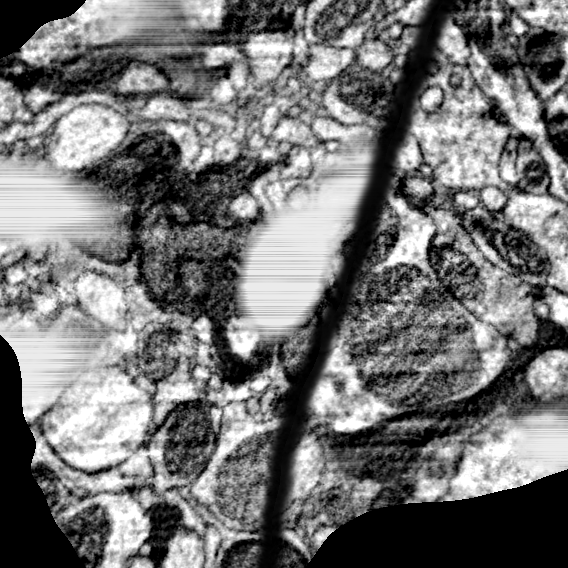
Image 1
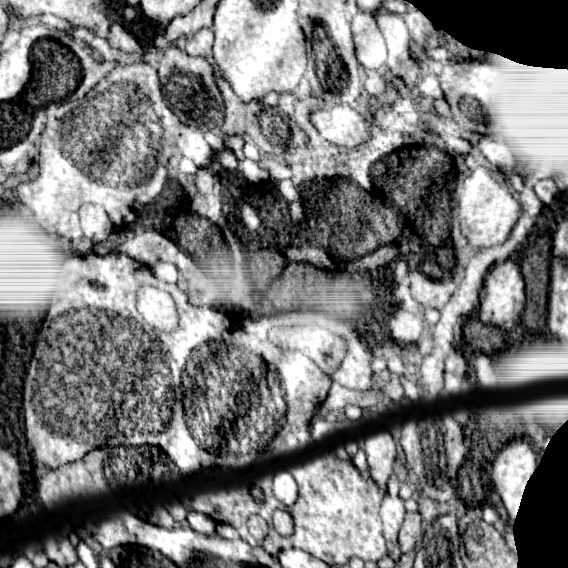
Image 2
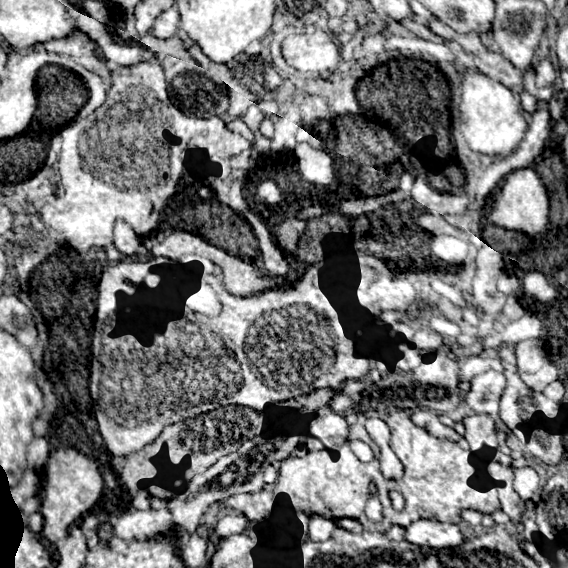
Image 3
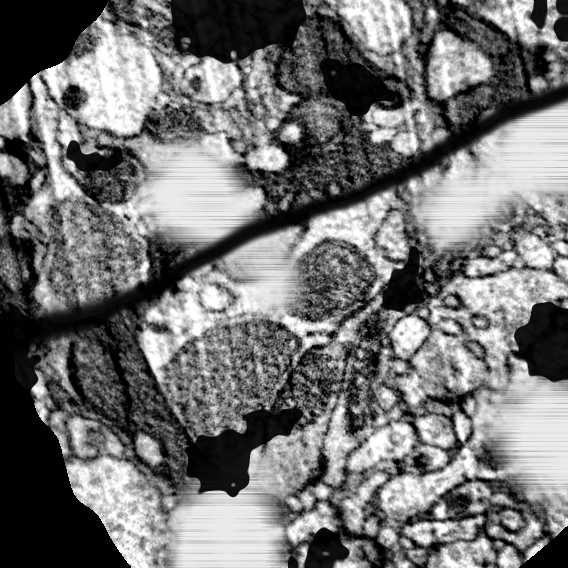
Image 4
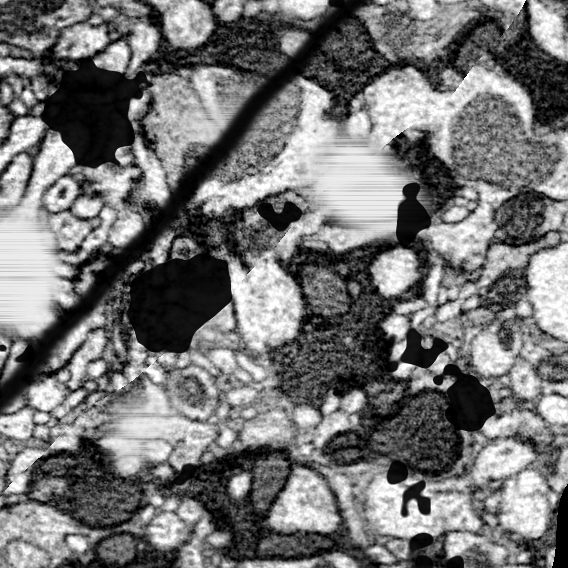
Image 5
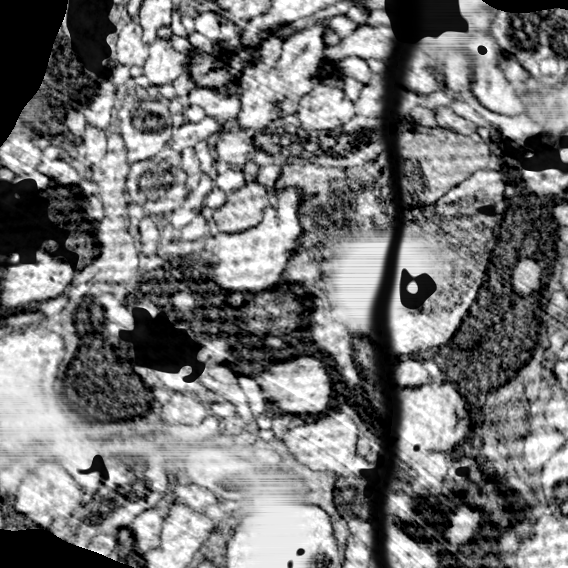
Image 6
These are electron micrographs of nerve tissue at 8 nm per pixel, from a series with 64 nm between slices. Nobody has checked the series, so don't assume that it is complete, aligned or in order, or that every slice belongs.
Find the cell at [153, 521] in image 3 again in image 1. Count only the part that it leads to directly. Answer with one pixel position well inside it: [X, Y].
[566, 311]

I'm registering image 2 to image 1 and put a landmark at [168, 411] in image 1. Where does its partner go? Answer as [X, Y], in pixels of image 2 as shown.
[231, 101]

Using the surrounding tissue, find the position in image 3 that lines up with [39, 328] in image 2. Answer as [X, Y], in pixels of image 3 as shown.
[93, 331]

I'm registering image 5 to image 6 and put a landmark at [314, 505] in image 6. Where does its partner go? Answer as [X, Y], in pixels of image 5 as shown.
[531, 258]

